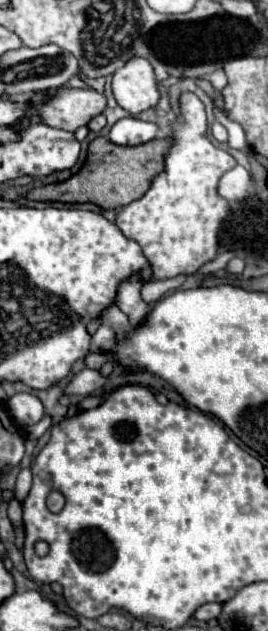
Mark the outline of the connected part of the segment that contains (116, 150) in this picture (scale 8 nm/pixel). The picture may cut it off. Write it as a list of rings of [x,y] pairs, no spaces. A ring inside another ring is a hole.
[[[98,135],[88,143],[88,155],[82,169],[62,183],[52,183],[44,187],[36,187],[26,193],[30,201],[64,201],[64,203],[94,203],[102,209],[122,209],[128,203],[140,199],[150,181],[162,171],[164,155],[172,145],[170,139],[152,139],[148,143],[136,147],[120,147],[110,143],[106,137]]]

